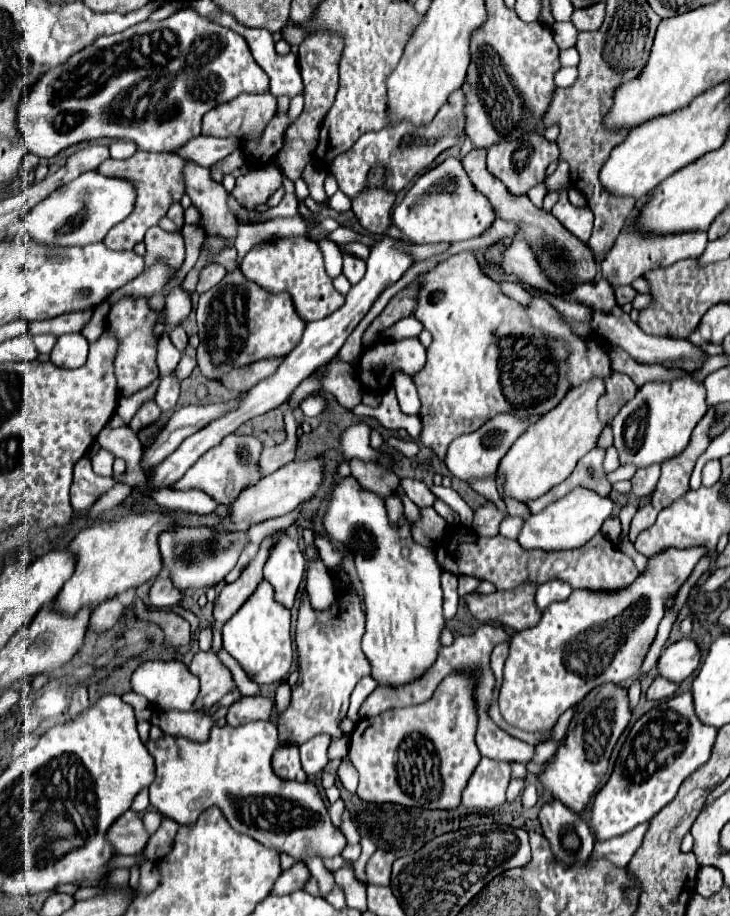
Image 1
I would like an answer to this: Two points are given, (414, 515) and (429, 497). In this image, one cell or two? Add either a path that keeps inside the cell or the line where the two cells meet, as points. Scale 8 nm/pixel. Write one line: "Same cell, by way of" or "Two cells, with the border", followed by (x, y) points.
Two cells, with the border (400, 486), (405, 491), (407, 498), (409, 498), (409, 500), (412, 500), (421, 509)

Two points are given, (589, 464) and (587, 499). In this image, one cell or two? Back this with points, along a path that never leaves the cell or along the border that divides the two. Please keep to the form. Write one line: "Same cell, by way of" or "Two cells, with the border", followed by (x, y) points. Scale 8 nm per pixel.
Two cells, with the border (532, 514), (542, 512), (549, 504), (556, 502), (556, 499), (563, 498), (571, 490), (578, 487), (585, 487), (602, 495), (613, 494)

